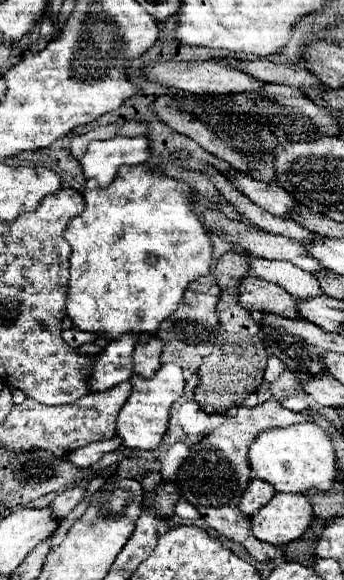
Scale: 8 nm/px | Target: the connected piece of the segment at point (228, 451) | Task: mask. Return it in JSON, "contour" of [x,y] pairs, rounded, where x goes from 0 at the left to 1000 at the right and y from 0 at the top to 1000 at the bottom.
{"contour":[[[785,690],[744,703],[674,703],[657,714],[657,728],[640,738],[628,738],[610,752],[599,752],[587,762],[552,772],[558,783],[541,790],[541,797],[517,810],[517,838],[529,855],[587,886],[599,903],[616,907],[616,914],[628,914],[640,924],[674,934],[698,934],[721,948],[721,955],[750,969],[820,962],[826,948],[797,945],[785,938],[762,938],[750,928],[738,928],[727,890],[698,883],[692,876],[698,859],[715,845],[715,834],[733,828],[727,821],[733,810],[721,797],[727,766],[767,741],[831,738],[831,734],[895,728],[895,724],[907,724],[901,714],[831,707],[814,697],[814,690]]]}

